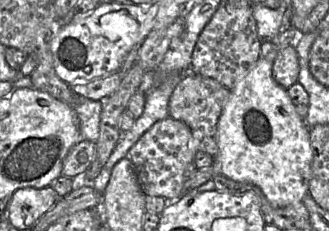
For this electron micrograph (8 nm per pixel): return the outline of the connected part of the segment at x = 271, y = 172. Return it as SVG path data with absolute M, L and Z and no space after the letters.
M284 26L281 32L272 40L264 41L268 42L268 51L266 51L263 56L260 56L255 66L249 71L249 73L242 78L231 90L229 98L224 105L222 113L219 117L217 124L217 145L218 145L218 153L213 159L213 163L209 168L197 170L189 179L186 179L184 186L184 194L187 194L193 190L196 190L199 186L206 183L208 180L212 179L213 176L223 175L231 180L237 182L246 182L257 186L265 198L269 201L269 203L273 207L283 208L293 203L302 202L304 196L309 192L309 181L311 178L311 164L313 159L312 148L310 144L310 136L309 130L310 128L307 126L305 120L297 113L292 100L290 99L287 90L281 87L272 76L272 66L273 62L278 54L278 52L285 48L286 46L292 45L293 42L298 38L299 31L293 26Z

